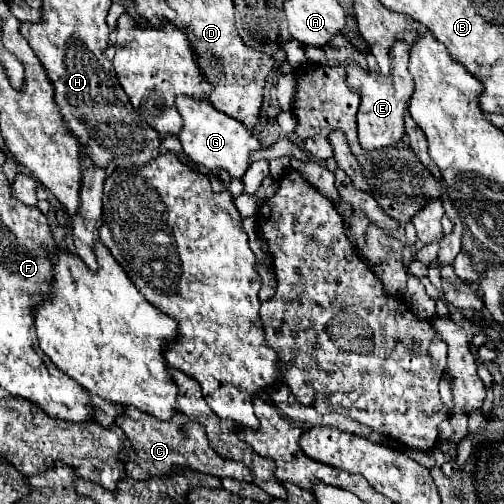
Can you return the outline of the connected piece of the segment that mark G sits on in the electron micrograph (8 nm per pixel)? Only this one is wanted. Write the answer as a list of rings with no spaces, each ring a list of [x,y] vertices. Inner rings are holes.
[[[177,97],[175,105],[177,105],[179,115],[183,117],[183,129],[179,133],[179,139],[189,159],[211,169],[211,173],[217,177],[219,177],[219,171],[225,169],[231,177],[241,179],[249,167],[251,153],[259,149],[259,141],[253,135],[253,131],[247,129],[241,121],[217,111],[209,101]]]

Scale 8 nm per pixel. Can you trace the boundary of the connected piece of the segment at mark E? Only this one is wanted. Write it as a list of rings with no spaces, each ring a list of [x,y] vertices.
[[[347,63],[347,81],[353,89],[361,95],[361,107],[357,113],[357,131],[359,131],[359,143],[365,151],[391,147],[397,141],[403,139],[405,127],[403,127],[403,113],[407,109],[407,103],[411,99],[411,93],[397,93],[393,87],[393,77],[377,75],[377,73],[365,73],[357,65]]]

